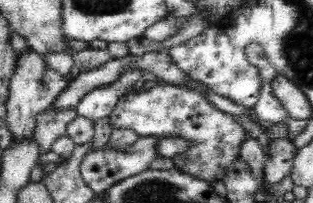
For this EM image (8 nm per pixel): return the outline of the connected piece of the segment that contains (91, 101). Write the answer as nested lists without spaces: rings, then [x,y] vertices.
[[[145,70],[127,71],[112,84],[89,91],[87,95],[81,97],[76,107],[76,115],[87,117],[93,123],[97,123],[98,119],[109,117],[119,99],[130,95],[131,89],[144,74],[147,74]]]

